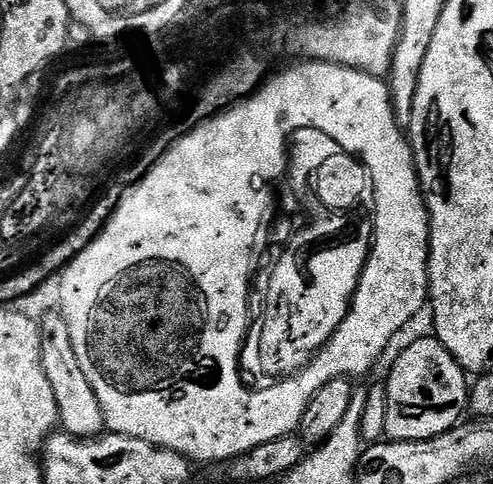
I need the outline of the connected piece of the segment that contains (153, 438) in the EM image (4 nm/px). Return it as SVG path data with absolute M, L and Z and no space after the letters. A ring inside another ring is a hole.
M304 60L301 66L292 66L281 74L267 79L256 93L237 102L235 106L219 113L215 118L193 125L189 134L185 133L178 141L169 146L168 151L153 164L145 178L135 186L125 189L118 208L112 213L112 219L104 225L102 233L90 243L65 270L60 271L60 303L58 309L66 320L66 328L70 328L70 340L74 344L74 356L78 356L78 364L82 364L82 372L86 372L86 380L90 380L90 388L94 388L94 396L98 396L98 404L102 404L105 427L113 434L134 436L138 440L146 440L152 446L162 450L173 450L183 458L196 462L225 462L247 456L258 444L266 444L270 440L291 435L299 427L302 416L318 388L333 382L335 378L357 380L368 374L376 366L376 361L384 354L388 341L407 324L415 310L425 309L428 302L428 205L424 202L424 193L420 191L420 178L416 174L416 162L412 158L412 148L401 123L397 122L392 108L392 97L388 92L387 81L375 78L365 70L355 70L349 66L339 66L337 62L313 62ZM306 128L323 128L325 132L337 138L338 144L346 148L348 154L363 164L368 171L368 180L372 187L372 245L368 247L368 261L360 273L360 282L356 285L354 295L355 310L360 318L349 316L338 324L338 328L320 350L316 351L308 365L297 370L295 374L281 377L275 383L273 394L251 394L240 383L240 374L236 371L236 361L242 358L242 343L246 338L246 323L250 318L250 308L243 302L243 292L247 290L248 250L251 238L256 238L256 226L259 213L267 205L265 184L270 183L282 168L282 136L288 131L303 132Z

